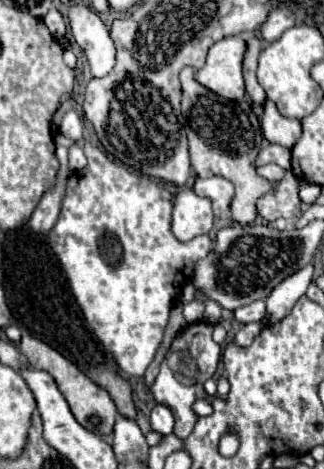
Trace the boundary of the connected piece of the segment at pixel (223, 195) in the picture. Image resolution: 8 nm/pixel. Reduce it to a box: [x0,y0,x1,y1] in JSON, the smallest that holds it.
[192,176,234,216]

